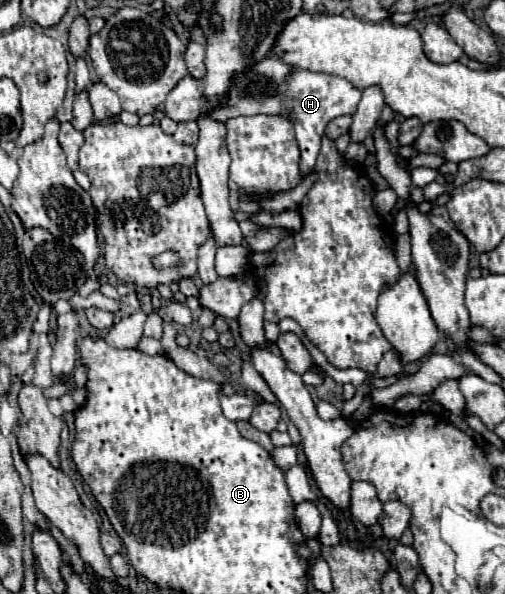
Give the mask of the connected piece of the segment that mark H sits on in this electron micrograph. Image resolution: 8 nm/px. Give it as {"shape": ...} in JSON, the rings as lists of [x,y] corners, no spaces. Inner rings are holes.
{"shape":[[[275,56],[261,60],[247,74],[235,78],[235,84],[229,90],[229,102],[213,112],[215,120],[229,120],[233,116],[255,116],[255,114],[283,114],[287,112],[295,124],[297,142],[301,148],[301,172],[307,174],[315,166],[321,148],[321,136],[329,120],[353,114],[361,100],[361,90],[355,88],[349,80],[339,76],[329,76],[321,72],[297,70],[277,60]]]}

